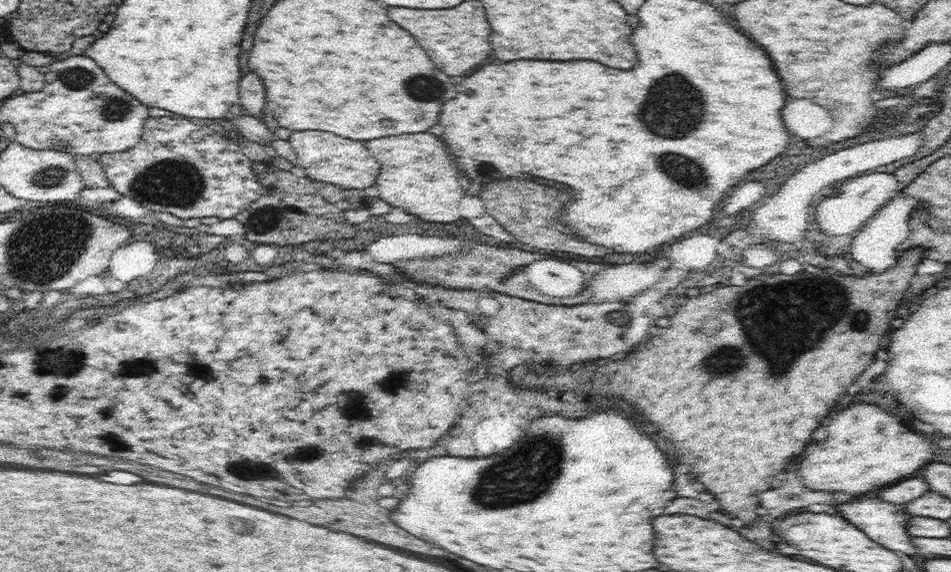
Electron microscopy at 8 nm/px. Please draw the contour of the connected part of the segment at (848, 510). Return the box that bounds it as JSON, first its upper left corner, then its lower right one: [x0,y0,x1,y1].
[836,498,916,554]

